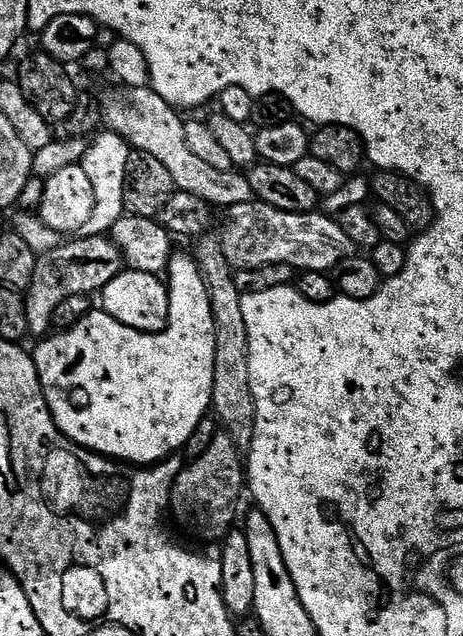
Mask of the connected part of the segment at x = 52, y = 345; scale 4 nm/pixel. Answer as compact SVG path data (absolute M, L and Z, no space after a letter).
M202 273L194 276L193 287L199 292L184 297L181 309L172 311L171 322L163 331L138 331L117 321L108 311L96 309L76 327L40 342L44 343L39 347L37 366L47 403L60 431L72 443L132 465L155 465L179 453L194 437L199 422L213 407L219 336L211 294Z

